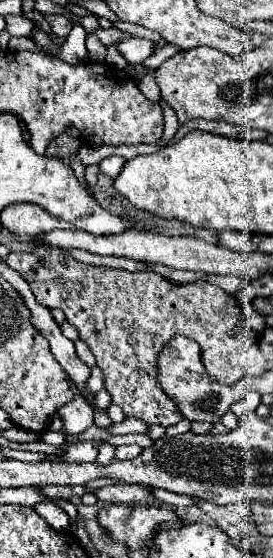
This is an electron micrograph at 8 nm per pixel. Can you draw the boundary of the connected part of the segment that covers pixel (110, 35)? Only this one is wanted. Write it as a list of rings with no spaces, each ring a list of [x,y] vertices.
[[[110,27],[110,29],[96,29],[94,35],[104,43],[104,45],[112,45],[112,43],[118,43],[118,39],[126,39],[124,33],[120,33],[118,29]]]

